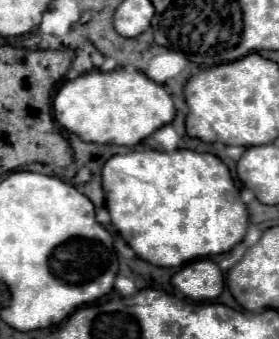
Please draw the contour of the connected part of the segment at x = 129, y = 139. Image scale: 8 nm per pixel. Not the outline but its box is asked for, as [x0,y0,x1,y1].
[54,67,176,145]

